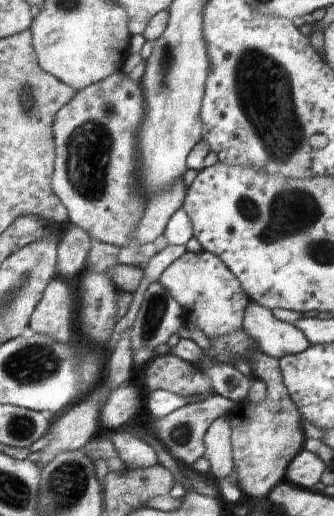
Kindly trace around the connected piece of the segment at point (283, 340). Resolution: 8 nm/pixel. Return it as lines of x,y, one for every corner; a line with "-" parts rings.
252,301
244,311
243,330
256,341
256,347
262,353
278,360
285,355
302,354
311,346
294,325
276,319
271,309

